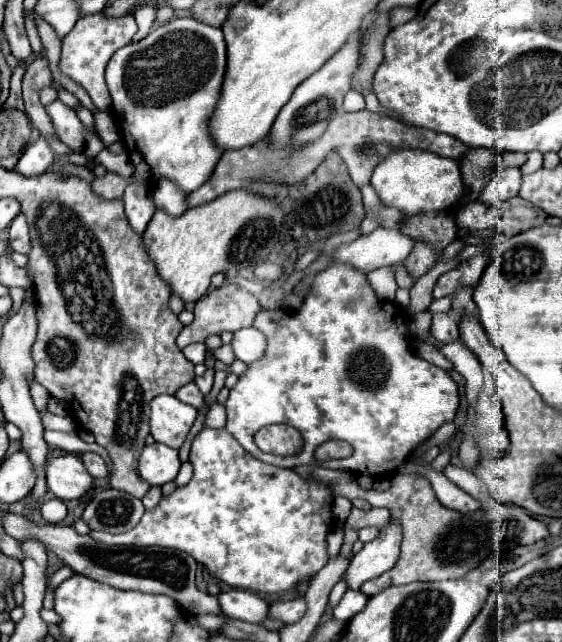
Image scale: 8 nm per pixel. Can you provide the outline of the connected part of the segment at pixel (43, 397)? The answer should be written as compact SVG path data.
M30 378L30 394L32 394L34 406L38 408L40 414L42 414L44 410L48 410L48 398L50 398L50 394L48 394L48 390L46 390L42 384L38 384L34 378Z

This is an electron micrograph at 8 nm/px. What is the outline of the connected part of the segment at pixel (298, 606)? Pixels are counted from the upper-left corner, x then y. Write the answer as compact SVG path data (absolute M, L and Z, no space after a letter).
M304 596L288 600L288 602L276 602L270 606L270 616L280 618L284 624L298 622L304 616L304 612L306 612L306 598Z

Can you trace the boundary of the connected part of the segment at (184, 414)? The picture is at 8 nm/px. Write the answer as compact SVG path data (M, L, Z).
M156 396L150 408L150 434L154 440L180 448L196 420L196 408L182 404L176 396Z

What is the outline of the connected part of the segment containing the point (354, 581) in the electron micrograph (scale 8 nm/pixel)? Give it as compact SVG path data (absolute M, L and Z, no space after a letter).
M390 522L386 528L382 528L376 540L364 544L364 548L350 558L350 566L344 572L344 582L348 584L348 588L360 590L364 582L392 570L400 556L400 542L402 532L398 524Z

